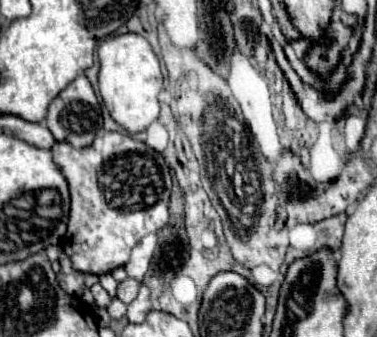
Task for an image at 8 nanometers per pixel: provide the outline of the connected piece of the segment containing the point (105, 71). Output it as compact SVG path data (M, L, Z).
M113 34L97 48L99 56L99 93L111 118L129 134L145 130L159 116L159 92L163 88L163 74L151 44L135 34Z

